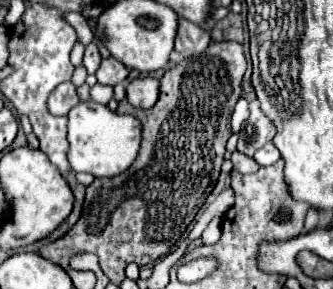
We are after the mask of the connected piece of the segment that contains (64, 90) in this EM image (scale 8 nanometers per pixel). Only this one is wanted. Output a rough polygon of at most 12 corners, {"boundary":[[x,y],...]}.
{"boundary":[[66,82],[50,94],[48,112],[66,116],[80,98]]}

